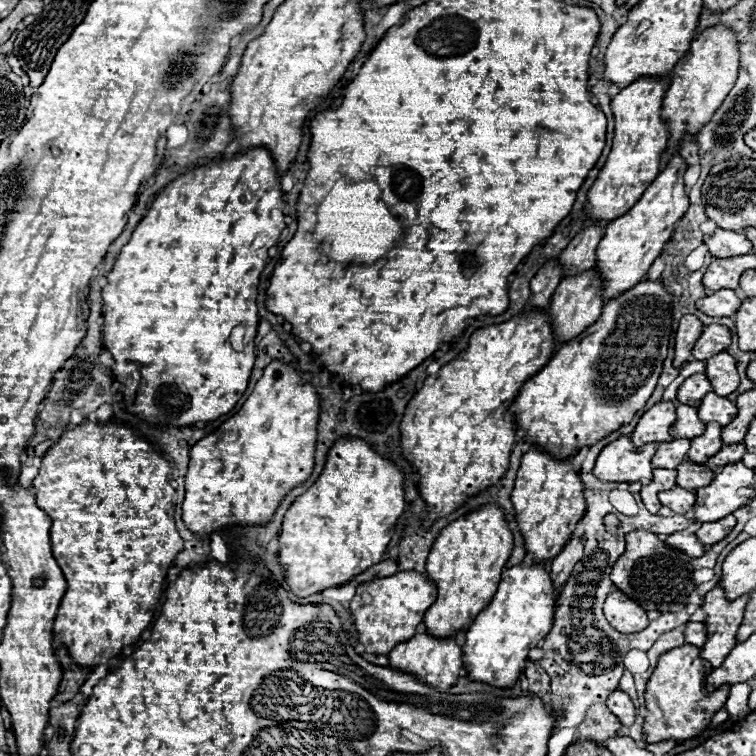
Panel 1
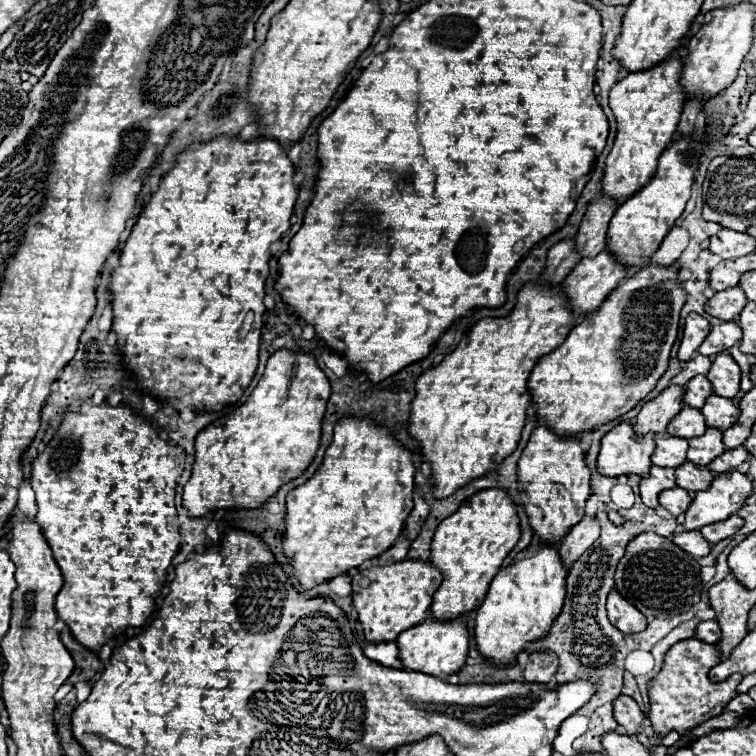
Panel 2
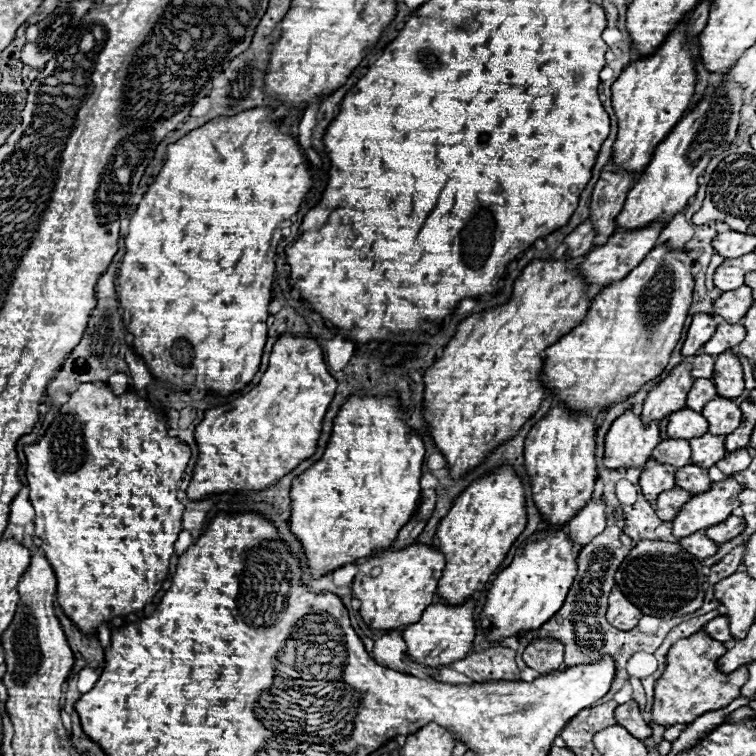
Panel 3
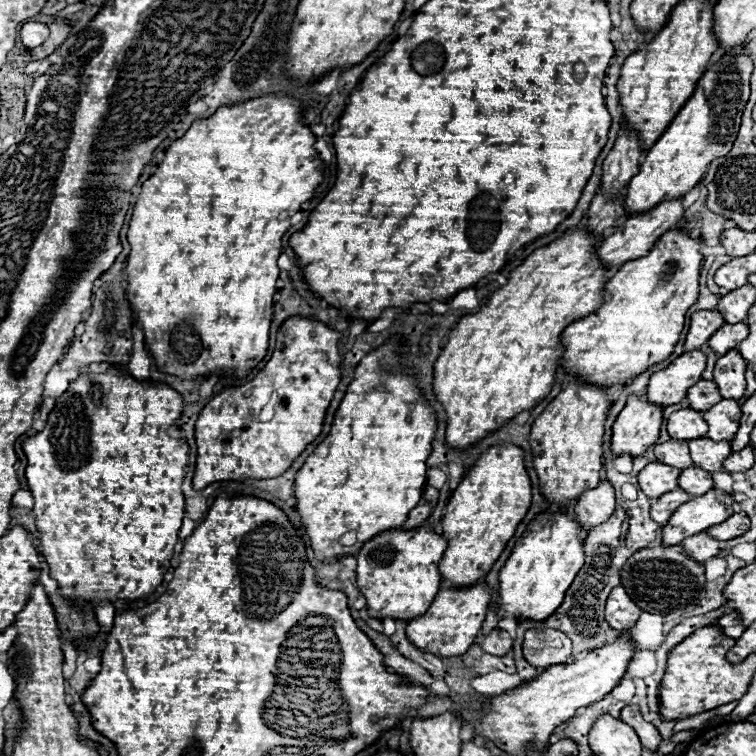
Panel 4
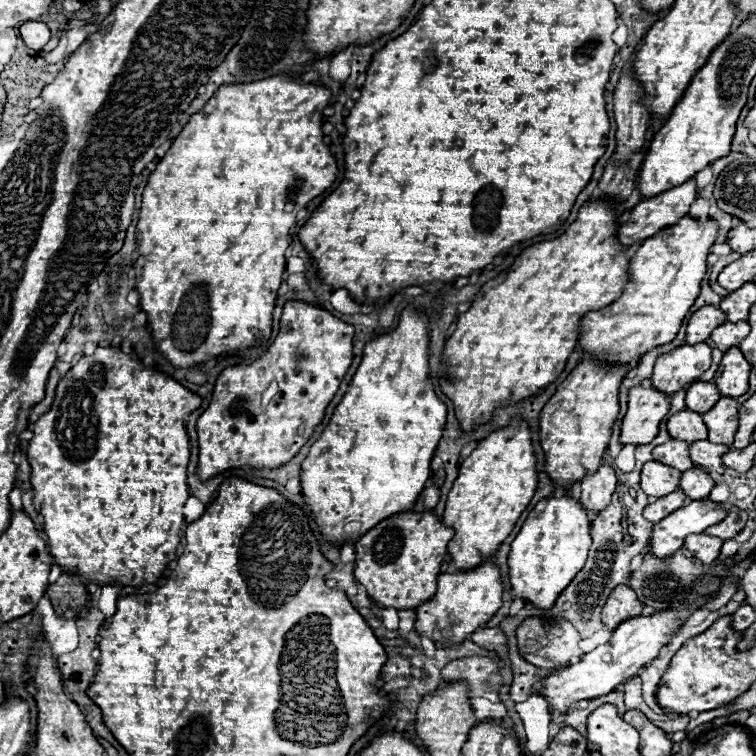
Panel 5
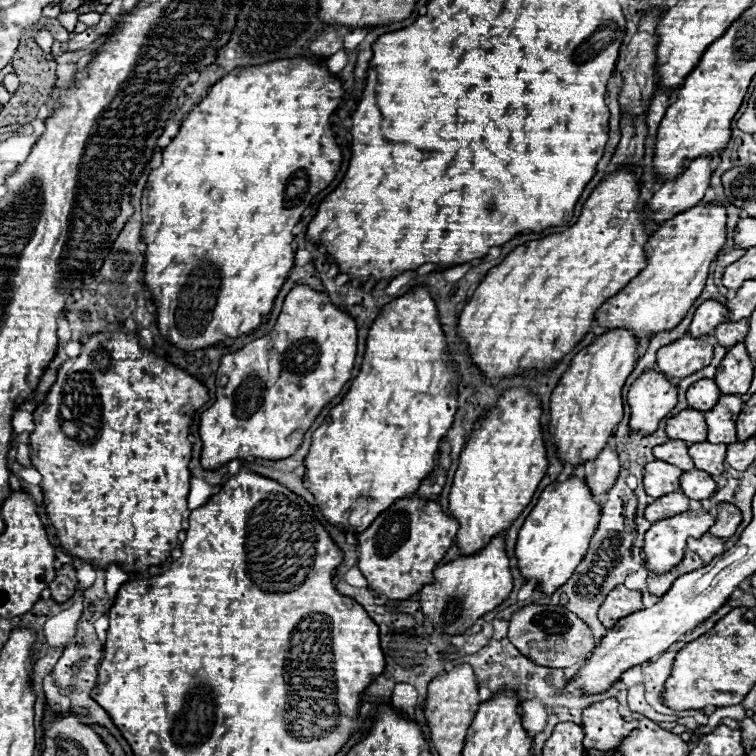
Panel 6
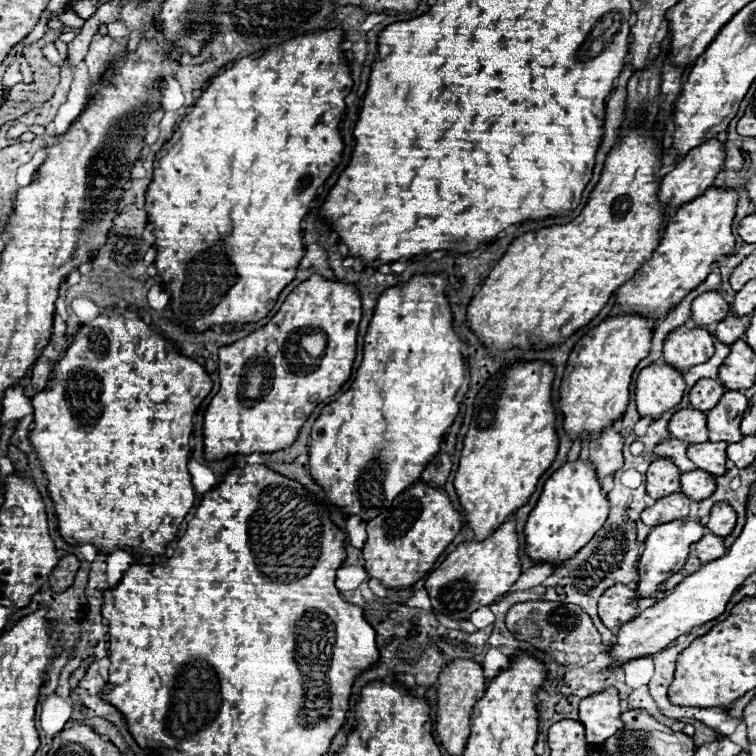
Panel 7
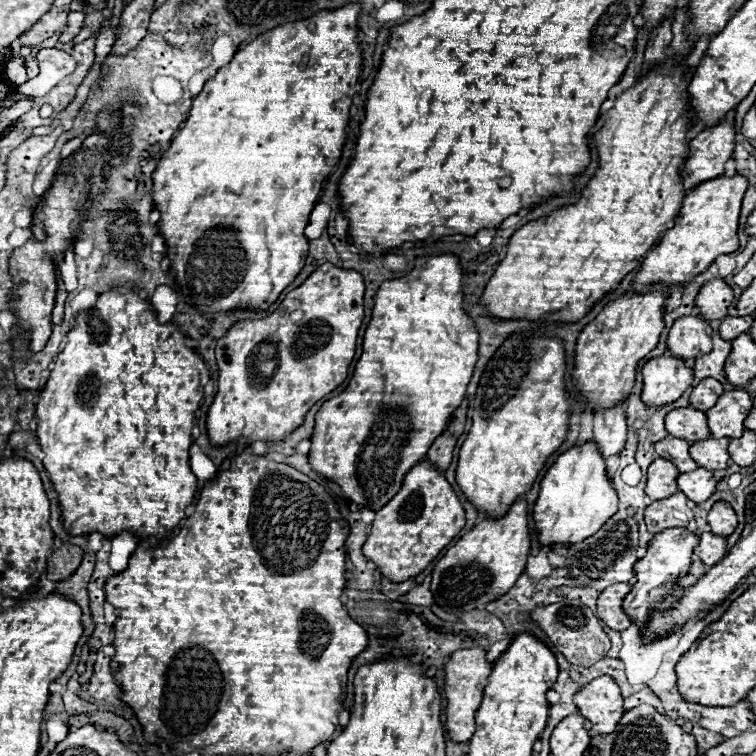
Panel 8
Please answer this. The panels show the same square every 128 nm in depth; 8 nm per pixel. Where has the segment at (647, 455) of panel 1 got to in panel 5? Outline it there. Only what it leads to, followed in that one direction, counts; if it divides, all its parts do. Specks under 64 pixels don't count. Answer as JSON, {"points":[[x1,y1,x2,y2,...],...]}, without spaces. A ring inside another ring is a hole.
{"points":[[636,386,628,392,628,412,622,420,620,442,622,444,650,444,656,434,662,418,670,410,670,398,652,386]]}

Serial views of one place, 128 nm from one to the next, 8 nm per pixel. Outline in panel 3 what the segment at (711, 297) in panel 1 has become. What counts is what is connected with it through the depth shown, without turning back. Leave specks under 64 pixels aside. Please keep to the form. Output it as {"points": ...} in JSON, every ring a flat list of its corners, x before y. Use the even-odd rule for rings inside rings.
{"points":[[740,286,740,290,722,294,712,304,714,314,722,316,728,324,740,322,740,318,744,318,744,314,748,312,748,306,752,306,752,290,748,290,748,286]]}

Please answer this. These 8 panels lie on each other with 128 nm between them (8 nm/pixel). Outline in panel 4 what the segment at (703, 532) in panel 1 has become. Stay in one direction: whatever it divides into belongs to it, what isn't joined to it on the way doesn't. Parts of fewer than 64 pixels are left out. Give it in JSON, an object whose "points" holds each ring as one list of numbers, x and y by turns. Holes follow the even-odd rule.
{"points":[[740,512,740,514,732,514,732,518,724,520,720,526,708,528,706,532,712,538,716,538,716,540,726,542,726,540,732,540,732,538,742,536,744,532,748,532,748,528,750,528,750,520,748,520,748,516,744,512]]}

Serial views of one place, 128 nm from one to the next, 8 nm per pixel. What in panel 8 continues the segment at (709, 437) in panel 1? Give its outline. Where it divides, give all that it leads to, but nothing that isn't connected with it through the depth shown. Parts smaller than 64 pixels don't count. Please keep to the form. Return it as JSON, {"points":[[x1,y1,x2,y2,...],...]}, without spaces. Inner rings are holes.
{"points":[[708,438,704,442,694,442,690,446,690,456,692,460,706,470,724,470,728,468,728,438]]}

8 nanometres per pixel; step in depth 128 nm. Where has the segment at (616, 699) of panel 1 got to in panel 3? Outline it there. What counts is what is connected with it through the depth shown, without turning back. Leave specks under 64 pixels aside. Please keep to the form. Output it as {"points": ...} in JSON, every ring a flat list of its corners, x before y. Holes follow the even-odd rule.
{"points":[[634,700,626,702,626,704,620,704,616,710,614,710,614,718,620,726,624,726,632,736,644,740,652,734,648,722,644,722,642,718,642,712,638,710,638,704]]}

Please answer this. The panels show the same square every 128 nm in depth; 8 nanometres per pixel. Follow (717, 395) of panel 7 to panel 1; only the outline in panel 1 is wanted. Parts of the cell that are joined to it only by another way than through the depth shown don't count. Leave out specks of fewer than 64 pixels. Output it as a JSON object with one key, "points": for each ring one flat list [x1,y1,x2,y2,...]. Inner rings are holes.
{"points":[[694,374,684,380,684,384,678,388,678,400,688,406,700,406,704,394,712,392,712,384,704,374]]}

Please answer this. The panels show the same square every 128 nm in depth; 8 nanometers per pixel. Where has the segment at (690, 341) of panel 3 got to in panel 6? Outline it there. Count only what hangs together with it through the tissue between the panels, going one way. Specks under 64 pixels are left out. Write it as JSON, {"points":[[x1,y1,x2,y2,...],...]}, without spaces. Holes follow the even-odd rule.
{"points":[[706,300,698,306,698,310,694,312,694,318,692,318,692,324,688,328,688,334,692,338,700,338,702,334,710,334,718,324,726,322,728,320,728,308,720,302,714,302,714,300]]}

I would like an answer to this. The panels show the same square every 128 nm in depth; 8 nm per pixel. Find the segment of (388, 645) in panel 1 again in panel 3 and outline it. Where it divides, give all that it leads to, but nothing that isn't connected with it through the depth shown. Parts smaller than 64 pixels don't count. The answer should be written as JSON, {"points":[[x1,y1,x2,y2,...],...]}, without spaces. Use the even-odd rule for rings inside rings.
{"points":[[412,544,412,546,408,546,404,550,398,550,398,552,392,552,390,548,382,550,382,552,376,552,374,556,364,558,358,564,358,568,360,570,358,570,358,574,356,574,354,582,352,582,352,592,360,600,360,616,374,632,390,632,390,630,398,630,402,626,418,622,420,614,434,602,436,584,442,578,442,570,444,570,444,556,438,554,438,550,434,546],[374,568,380,568,380,574,372,578,370,572]]}

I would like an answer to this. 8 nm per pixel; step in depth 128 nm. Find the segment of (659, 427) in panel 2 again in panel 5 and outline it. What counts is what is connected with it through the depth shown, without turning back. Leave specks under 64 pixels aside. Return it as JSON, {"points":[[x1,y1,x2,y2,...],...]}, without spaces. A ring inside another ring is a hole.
{"points":[[706,342,694,346,684,344,656,360,652,372,652,386,656,386,656,390,664,392,666,396,672,396,682,388,690,386,692,382,696,382,700,374,708,370,710,360,712,348]]}

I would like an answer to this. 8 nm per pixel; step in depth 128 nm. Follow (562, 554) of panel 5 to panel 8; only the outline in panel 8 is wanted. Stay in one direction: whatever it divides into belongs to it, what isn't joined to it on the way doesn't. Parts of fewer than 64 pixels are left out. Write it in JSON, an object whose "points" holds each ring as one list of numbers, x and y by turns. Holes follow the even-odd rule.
{"points":[[594,442,574,446,560,454,540,482,540,496,534,506,534,528,542,546,578,544,590,538,618,510,618,496,606,476,606,464]]}

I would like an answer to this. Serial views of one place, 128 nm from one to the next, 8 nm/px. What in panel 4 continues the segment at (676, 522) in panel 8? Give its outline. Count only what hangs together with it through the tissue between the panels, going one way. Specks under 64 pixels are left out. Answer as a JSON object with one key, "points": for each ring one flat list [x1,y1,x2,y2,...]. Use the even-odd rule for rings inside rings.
{"points":[[676,488,676,490,672,490,672,492,664,494,664,496,660,496,660,498,654,500,654,504,652,504,652,510,650,510,652,520,658,522,660,526,664,526,664,522,668,522,670,514,672,514,678,506,682,506,684,502,688,502,690,498,692,498,692,496,684,494,684,490,680,490,680,488]]}

